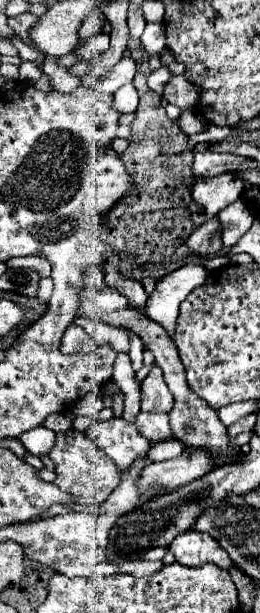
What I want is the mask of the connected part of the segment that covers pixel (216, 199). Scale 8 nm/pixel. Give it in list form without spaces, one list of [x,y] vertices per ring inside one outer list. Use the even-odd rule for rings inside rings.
[[[226,172],[212,176],[208,180],[196,180],[192,186],[192,220],[194,224],[204,224],[214,218],[222,208],[240,198],[244,190],[242,172]]]

